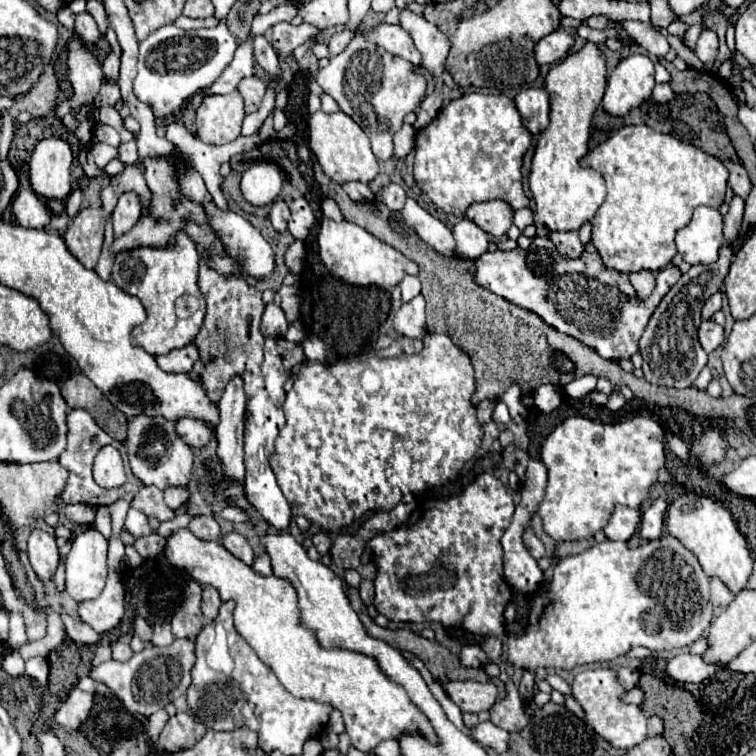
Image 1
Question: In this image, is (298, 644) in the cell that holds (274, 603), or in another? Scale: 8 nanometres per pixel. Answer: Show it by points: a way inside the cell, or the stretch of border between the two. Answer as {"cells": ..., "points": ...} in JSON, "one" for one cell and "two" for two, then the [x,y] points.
{"cells":"one","points":[[288,623]]}

